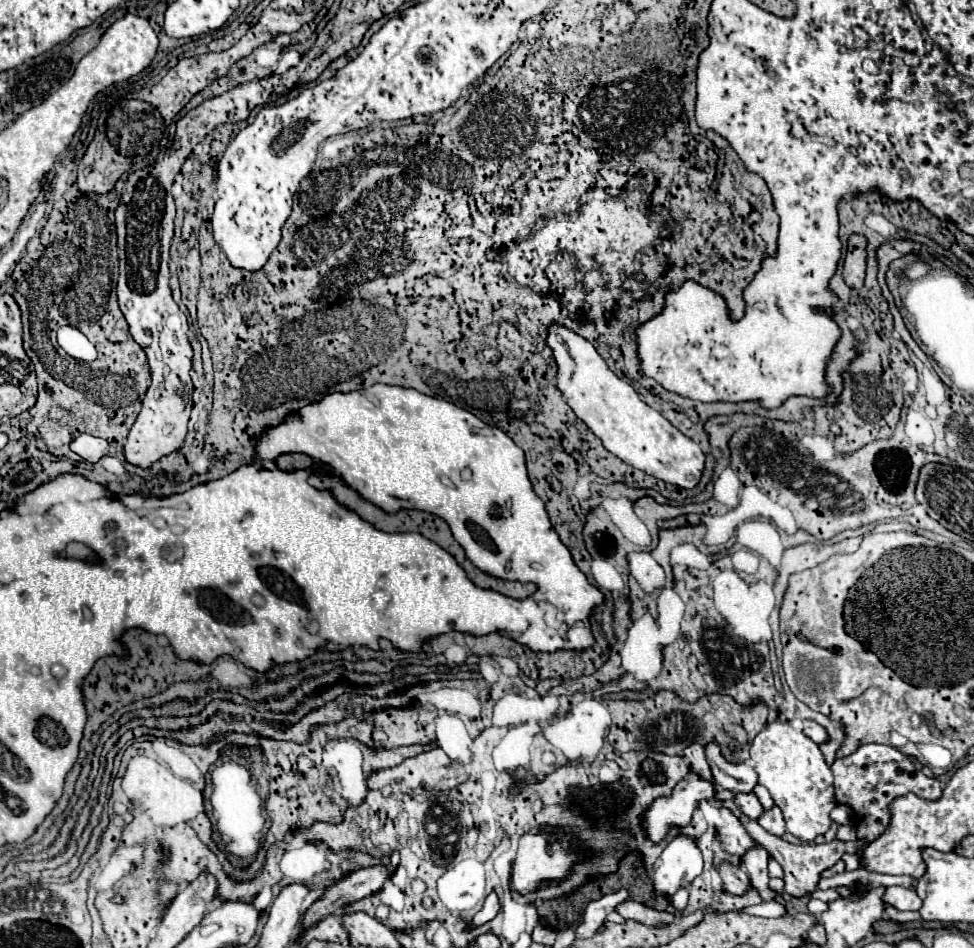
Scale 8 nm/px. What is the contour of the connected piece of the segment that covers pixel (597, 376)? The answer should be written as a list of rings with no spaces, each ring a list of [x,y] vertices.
[[[553,324],[549,328],[547,346],[555,354],[555,362],[559,366],[557,386],[567,404],[611,454],[621,458],[625,464],[679,488],[695,488],[699,484],[705,470],[703,450],[691,438],[681,434],[655,408],[647,406],[629,382],[617,378],[591,342],[571,330],[565,330],[563,326]]]

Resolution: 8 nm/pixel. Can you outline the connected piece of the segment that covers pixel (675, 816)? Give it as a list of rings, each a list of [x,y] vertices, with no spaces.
[[[689,772],[669,796],[659,796],[645,812],[641,820],[641,828],[645,830],[647,840],[659,844],[667,838],[671,828],[683,828],[691,822],[693,810],[701,800],[711,800],[715,796],[715,788],[711,782],[703,782],[697,774]]]

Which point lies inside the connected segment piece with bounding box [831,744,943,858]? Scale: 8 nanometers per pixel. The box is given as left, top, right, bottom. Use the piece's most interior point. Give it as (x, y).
(867, 781)

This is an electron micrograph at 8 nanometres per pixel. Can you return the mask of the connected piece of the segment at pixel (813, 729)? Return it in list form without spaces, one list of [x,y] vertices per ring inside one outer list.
[[[803,720],[803,732],[815,742],[815,744],[823,744],[829,740],[829,734],[823,726],[819,726],[817,722],[811,722],[811,720]]]

